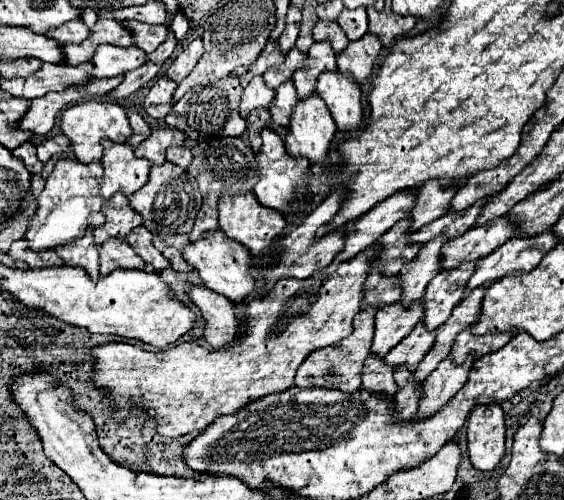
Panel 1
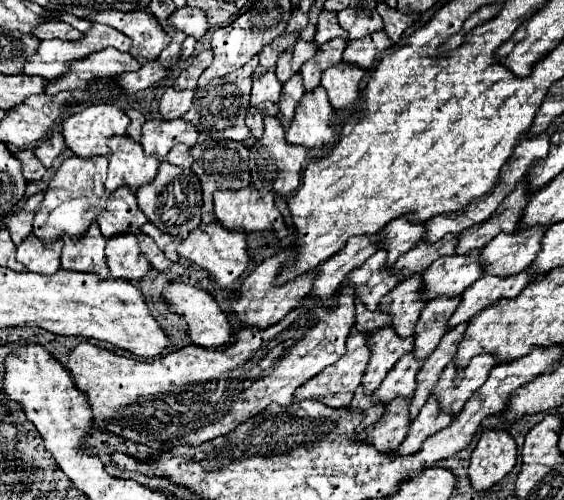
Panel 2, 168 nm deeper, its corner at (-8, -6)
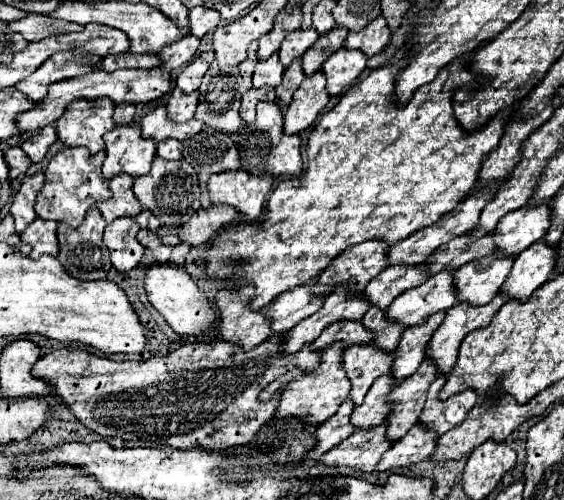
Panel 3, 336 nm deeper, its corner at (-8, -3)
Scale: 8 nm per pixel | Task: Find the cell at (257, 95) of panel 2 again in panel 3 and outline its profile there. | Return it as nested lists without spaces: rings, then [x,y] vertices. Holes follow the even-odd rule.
[[[273,54],[267,60],[257,62],[255,72],[253,72],[253,86],[261,88],[261,86],[279,86],[283,78],[283,66],[279,62],[279,56]]]

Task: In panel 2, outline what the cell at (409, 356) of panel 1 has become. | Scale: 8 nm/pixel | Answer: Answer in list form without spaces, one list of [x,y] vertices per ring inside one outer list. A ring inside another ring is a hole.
[[[413,353],[403,355],[395,363],[395,369],[387,373],[381,387],[375,391],[375,403],[391,401],[395,397],[413,397],[417,389],[419,365],[423,365],[423,359],[417,359]]]

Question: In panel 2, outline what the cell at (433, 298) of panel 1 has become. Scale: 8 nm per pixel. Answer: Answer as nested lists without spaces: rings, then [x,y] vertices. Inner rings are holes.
[[[435,297],[427,301],[415,327],[415,349],[413,349],[415,357],[427,359],[433,353],[441,337],[447,333],[449,329],[447,323],[455,313],[459,301],[461,297]]]

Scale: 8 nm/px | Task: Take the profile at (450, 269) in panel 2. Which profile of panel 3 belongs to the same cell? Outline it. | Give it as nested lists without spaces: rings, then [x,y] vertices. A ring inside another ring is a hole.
[[[439,272],[431,276],[423,286],[407,290],[391,302],[385,310],[387,320],[397,322],[405,328],[423,324],[431,314],[449,310],[457,302],[457,290],[453,284],[453,272]]]

